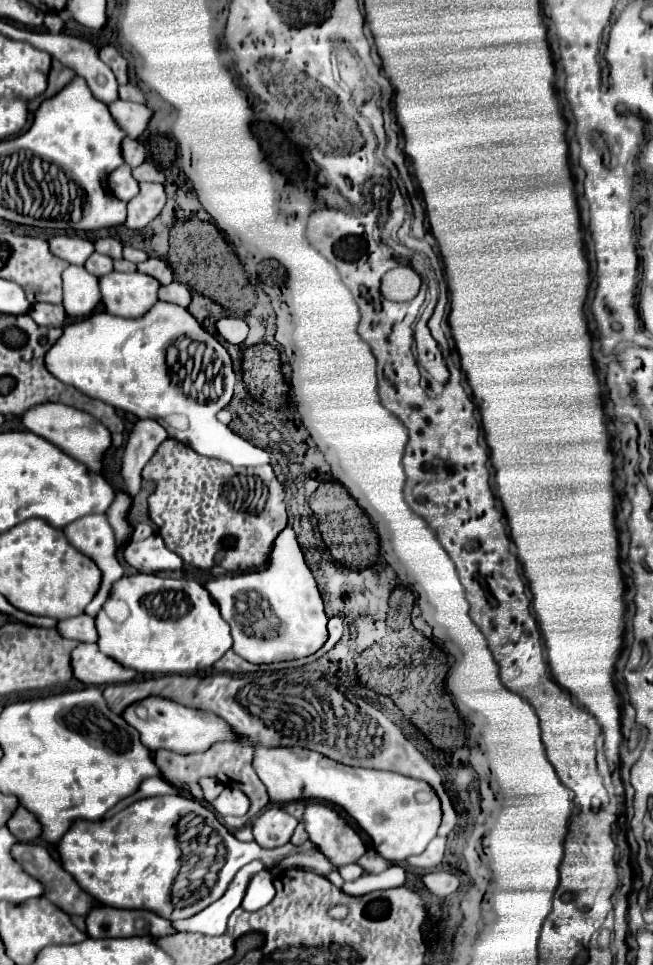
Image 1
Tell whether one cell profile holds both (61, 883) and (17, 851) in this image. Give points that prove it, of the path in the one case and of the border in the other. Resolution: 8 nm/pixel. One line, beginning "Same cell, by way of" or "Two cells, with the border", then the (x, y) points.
Same cell, by way of (37, 853)

